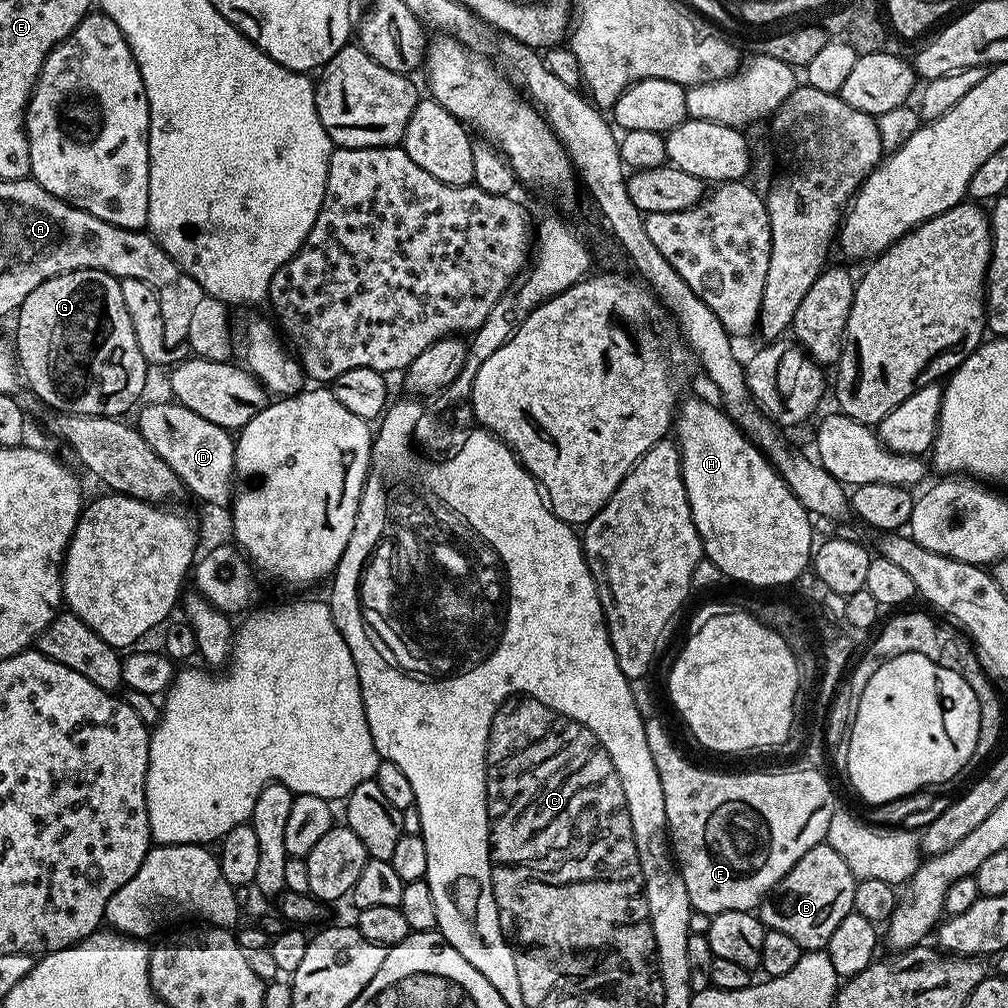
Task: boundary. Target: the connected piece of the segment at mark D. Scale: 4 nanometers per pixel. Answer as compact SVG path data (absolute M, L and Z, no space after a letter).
M179 402L148 404L144 409L142 408L139 409L140 417L134 420L135 427L139 428L142 438L146 438L146 442L150 442L152 449L174 470L181 485L187 491L189 488L204 504L231 505L234 500L234 473L236 471L236 442L233 433L222 426L214 426L214 422L206 422L206 418L202 418L197 412L190 411Z

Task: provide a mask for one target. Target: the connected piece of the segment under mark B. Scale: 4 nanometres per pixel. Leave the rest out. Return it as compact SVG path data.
M825 842L814 846L814 850L806 850L806 854L802 854L802 858L798 858L798 862L792 867L790 874L786 874L786 878L782 878L780 887L775 889L770 902L760 905L758 915L764 921L765 929L790 934L790 938L794 938L794 942L798 942L800 949L824 950L827 949L830 934L834 934L838 922L842 922L842 918L846 918L846 914L853 912L854 890L857 883L856 875L850 870L850 866L846 866L846 862L842 862L842 856Z

